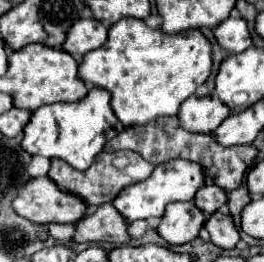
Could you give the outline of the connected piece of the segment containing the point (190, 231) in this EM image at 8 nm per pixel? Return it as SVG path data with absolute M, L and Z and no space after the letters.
M175 202L169 204L159 226L157 234L171 246L181 246L199 236L199 230L205 224L203 212L195 208L193 202Z

